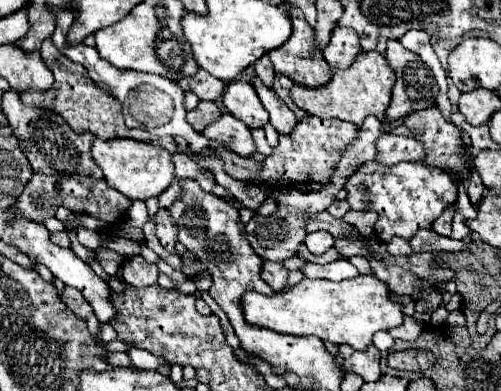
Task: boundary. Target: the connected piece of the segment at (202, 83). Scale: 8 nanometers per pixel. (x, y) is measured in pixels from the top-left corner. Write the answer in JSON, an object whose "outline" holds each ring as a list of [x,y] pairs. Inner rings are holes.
{"outline":[[[198,70],[196,76],[192,78],[182,78],[178,80],[178,84],[182,86],[184,92],[194,92],[200,100],[216,100],[224,94],[224,82],[214,78],[212,74],[208,74],[206,70]]]}

